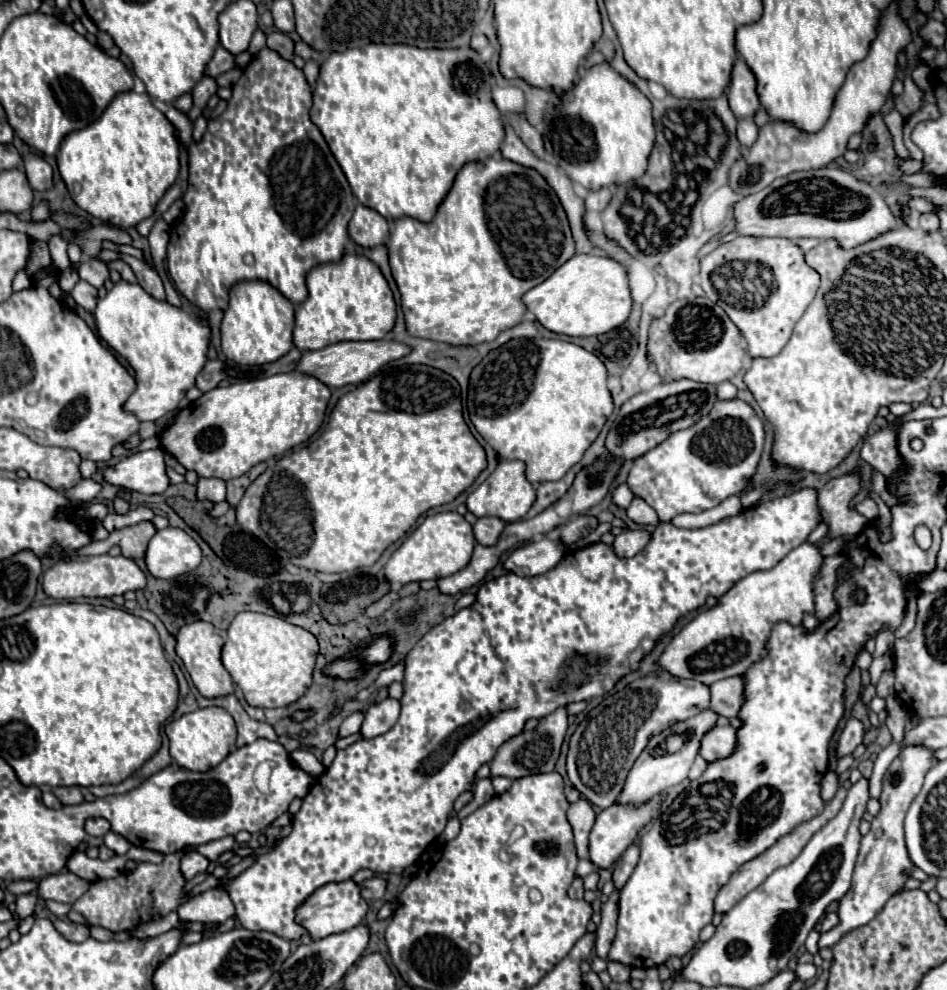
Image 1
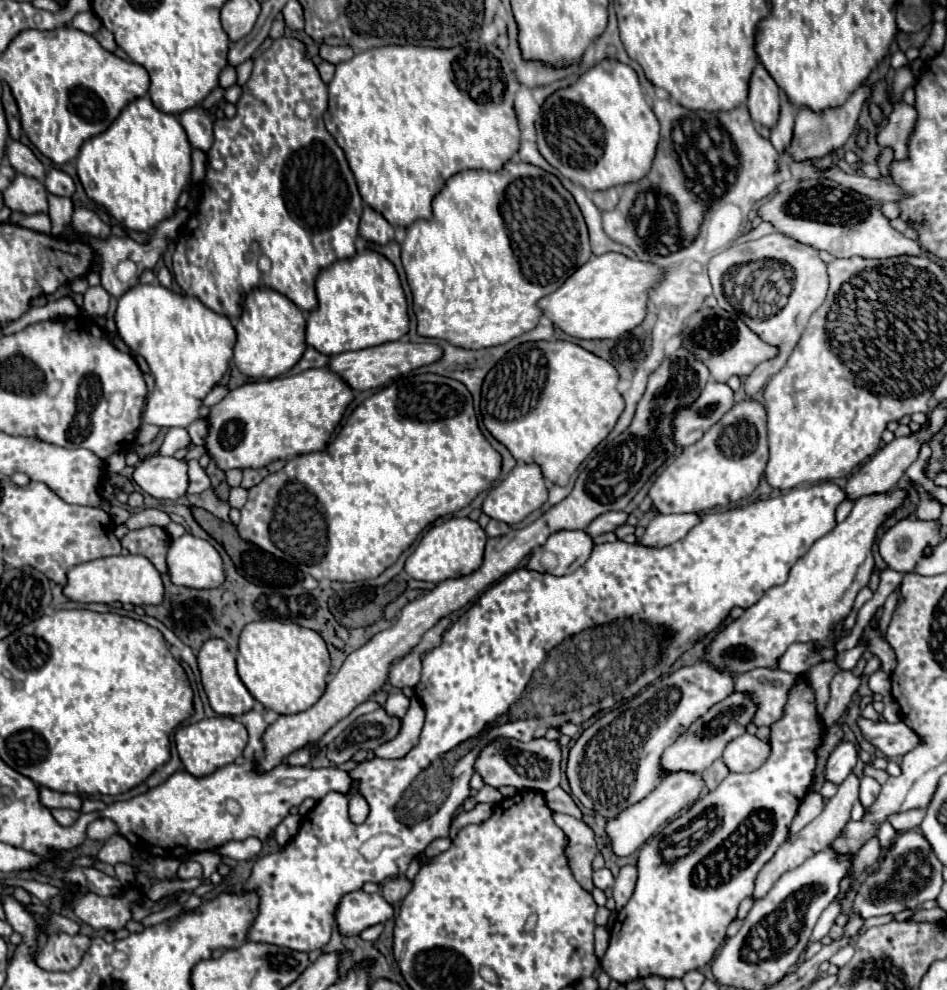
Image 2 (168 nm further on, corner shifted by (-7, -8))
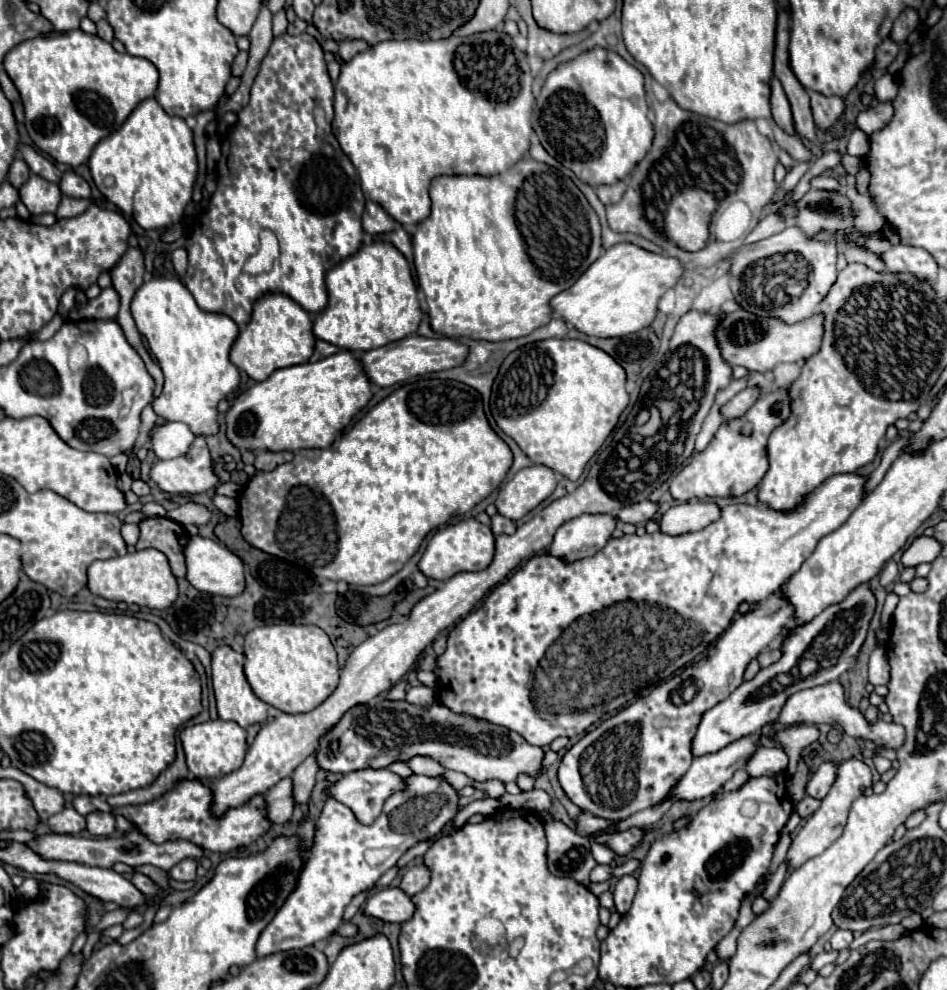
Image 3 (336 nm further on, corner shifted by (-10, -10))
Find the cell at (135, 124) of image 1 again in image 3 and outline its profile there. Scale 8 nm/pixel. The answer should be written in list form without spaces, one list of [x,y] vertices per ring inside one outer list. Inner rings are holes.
[[[148,98],[134,108],[116,132],[94,146],[88,166],[96,188],[144,230],[152,230],[166,228],[182,218],[198,174],[196,160],[192,130],[186,122],[178,116],[168,116],[154,98]],[[106,176],[114,178],[112,188],[102,184]]]

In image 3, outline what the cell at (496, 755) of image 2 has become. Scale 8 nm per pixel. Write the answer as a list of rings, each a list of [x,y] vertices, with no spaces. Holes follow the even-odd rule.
[[[376,698],[364,706],[354,706],[344,718],[320,740],[318,764],[324,770],[348,774],[362,768],[386,768],[390,762],[402,762],[410,756],[424,754],[440,762],[444,768],[466,774],[476,782],[500,780],[516,782],[520,774],[538,778],[542,772],[544,750],[530,746],[520,734],[508,728],[468,718],[468,714],[452,714],[440,702],[430,708]]]

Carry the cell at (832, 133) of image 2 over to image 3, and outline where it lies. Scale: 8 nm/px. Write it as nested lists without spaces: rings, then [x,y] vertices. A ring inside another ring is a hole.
[[[810,94],[810,106],[812,106],[816,130],[820,132],[830,132],[832,126],[844,116],[844,110],[846,110],[846,104],[842,98],[836,98],[836,96],[824,98],[822,94]]]

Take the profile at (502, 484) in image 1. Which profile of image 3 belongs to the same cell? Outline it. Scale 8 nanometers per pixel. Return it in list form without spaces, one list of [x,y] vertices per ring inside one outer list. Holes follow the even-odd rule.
[[[528,466],[502,486],[494,502],[496,510],[512,522],[526,516],[556,488],[556,474],[548,466]]]

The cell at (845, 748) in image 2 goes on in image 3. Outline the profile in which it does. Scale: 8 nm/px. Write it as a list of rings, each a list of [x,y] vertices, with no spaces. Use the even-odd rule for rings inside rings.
[[[822,762],[820,768],[814,772],[814,776],[808,782],[808,788],[806,788],[808,796],[824,798],[836,780],[836,774],[838,774],[836,762]]]

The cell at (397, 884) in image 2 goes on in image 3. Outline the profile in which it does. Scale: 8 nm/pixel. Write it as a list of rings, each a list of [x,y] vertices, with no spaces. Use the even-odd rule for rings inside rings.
[[[410,866],[404,876],[402,876],[402,882],[400,882],[400,890],[404,890],[408,896],[414,896],[418,894],[420,890],[424,890],[430,882],[430,874],[428,874],[428,868],[426,866]]]

